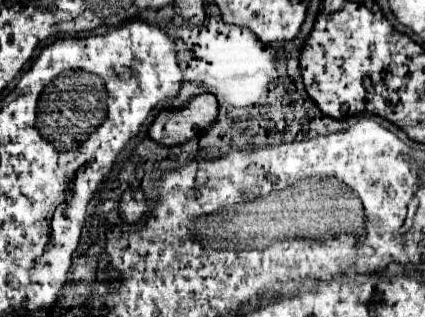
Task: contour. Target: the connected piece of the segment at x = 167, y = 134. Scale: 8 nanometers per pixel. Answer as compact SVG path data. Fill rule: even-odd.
M198 94L180 110L162 110L154 118L148 136L164 146L176 146L206 130L216 120L216 116L216 98L212 94Z

